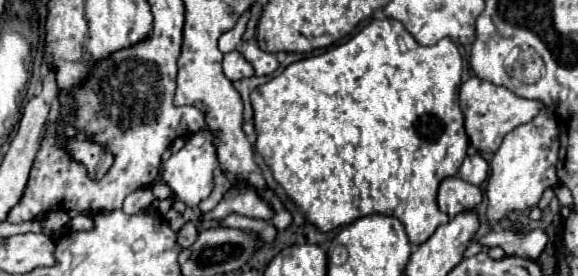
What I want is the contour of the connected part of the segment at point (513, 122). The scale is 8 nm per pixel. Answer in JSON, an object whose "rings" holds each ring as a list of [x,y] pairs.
{"rings":[[[471,77],[459,87],[459,107],[465,115],[465,131],[469,143],[481,153],[495,153],[501,147],[503,137],[515,127],[529,123],[543,109],[543,103],[517,97],[507,87],[497,87],[489,81],[481,81],[479,77]]]}

